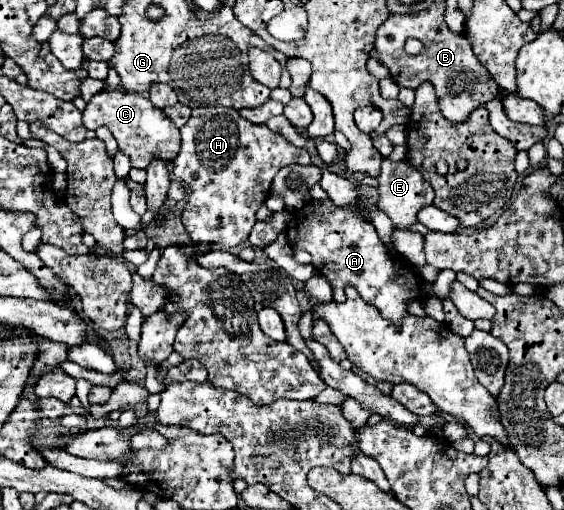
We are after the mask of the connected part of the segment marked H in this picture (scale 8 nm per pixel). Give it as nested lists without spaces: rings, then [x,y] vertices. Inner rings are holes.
[[[230,107],[194,109],[180,133],[182,147],[172,161],[172,173],[190,191],[182,221],[196,243],[196,253],[208,251],[208,243],[220,243],[224,247],[244,243],[256,223],[258,207],[268,197],[274,175],[292,163],[312,163],[306,149],[294,147],[266,125],[250,123]]]

